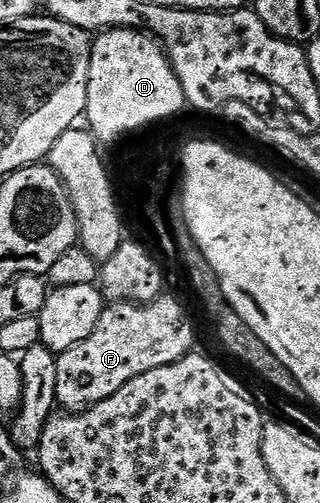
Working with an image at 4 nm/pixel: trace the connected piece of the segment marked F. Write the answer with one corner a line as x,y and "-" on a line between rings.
162,294
148,304
109,303
90,338
82,338
78,346
70,346
70,350
57,355
56,403
65,413
85,412
98,402
106,402
110,394
118,394
138,374
158,370
158,366
170,366
193,351
196,336
188,312
168,295

